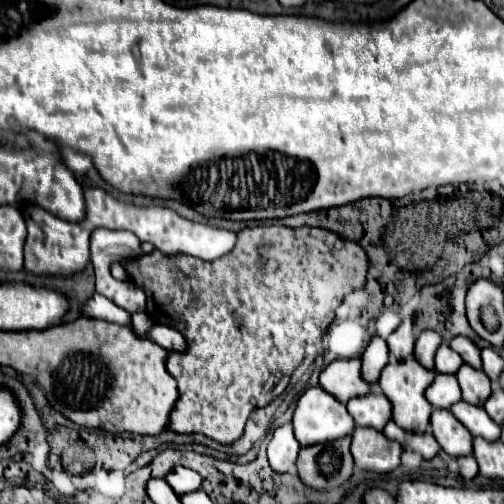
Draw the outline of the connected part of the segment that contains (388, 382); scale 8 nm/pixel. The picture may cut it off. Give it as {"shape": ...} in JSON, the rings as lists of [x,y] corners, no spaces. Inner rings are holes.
{"shape":[[[408,358],[406,362],[390,362],[384,370],[382,376],[378,380],[382,392],[390,398],[390,402],[394,404],[394,422],[398,426],[402,426],[404,430],[414,430],[414,432],[426,432],[428,424],[430,424],[430,414],[432,414],[432,406],[426,400],[424,392],[426,388],[434,382],[436,370],[428,370],[424,368],[416,358]]]}

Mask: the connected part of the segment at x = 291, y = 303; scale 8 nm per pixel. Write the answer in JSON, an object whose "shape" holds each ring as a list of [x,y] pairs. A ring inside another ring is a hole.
{"shape":[[[256,226],[240,230],[236,236],[234,250],[214,262],[202,262],[190,256],[166,258],[158,250],[122,262],[128,278],[145,292],[149,301],[145,312],[153,323],[165,324],[168,317],[169,325],[186,338],[186,350],[168,352],[166,358],[166,370],[178,382],[178,400],[166,428],[178,434],[204,434],[220,444],[238,440],[248,416],[256,408],[268,406],[286,390],[292,372],[304,360],[306,346],[330,326],[344,296],[364,286],[368,270],[364,248],[328,230],[308,226]],[[280,320],[288,320],[288,342],[284,350],[276,346],[272,334],[272,326],[278,326]]]}

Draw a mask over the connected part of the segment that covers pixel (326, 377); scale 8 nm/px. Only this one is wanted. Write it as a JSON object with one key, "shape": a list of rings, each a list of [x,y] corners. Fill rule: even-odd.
{"shape":[[[334,360],[320,374],[320,386],[334,394],[340,402],[348,402],[354,396],[364,396],[372,390],[372,384],[362,380],[360,360]]]}

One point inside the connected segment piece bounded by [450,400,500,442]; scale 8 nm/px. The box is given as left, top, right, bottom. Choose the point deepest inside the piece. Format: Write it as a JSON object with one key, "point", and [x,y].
{"point":[474,418]}

